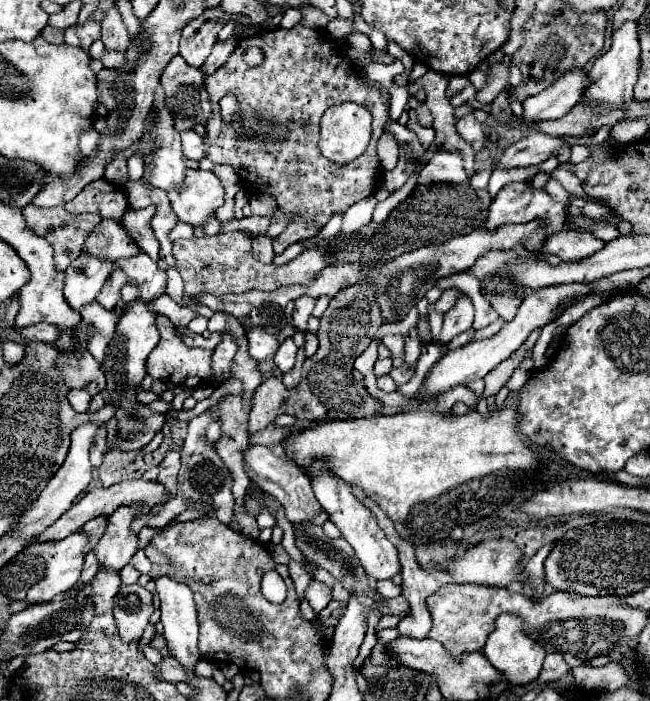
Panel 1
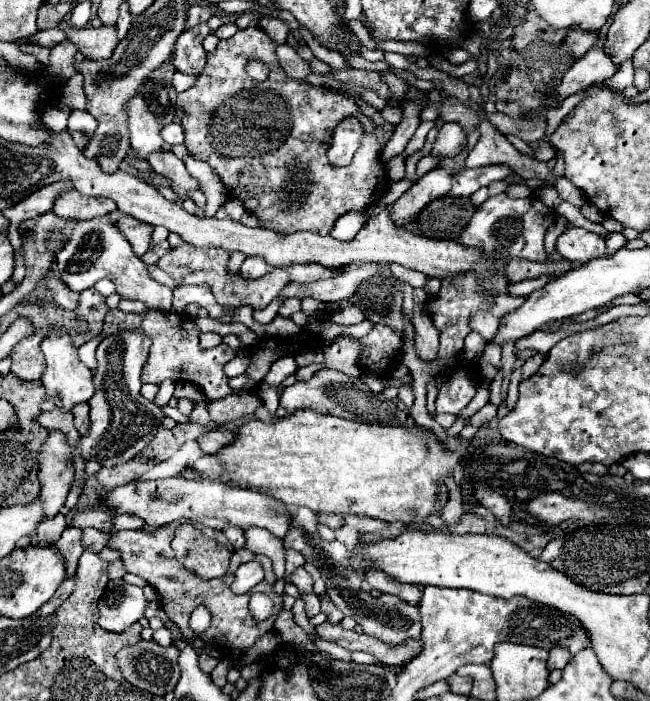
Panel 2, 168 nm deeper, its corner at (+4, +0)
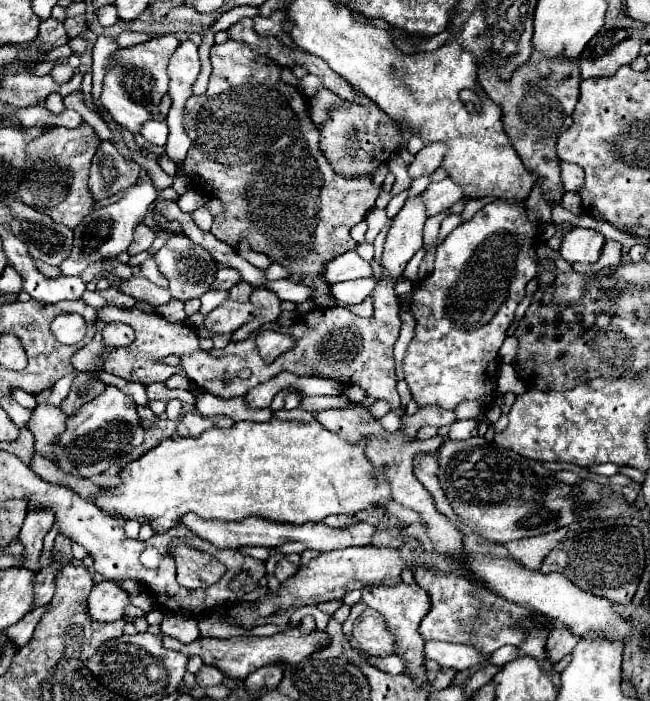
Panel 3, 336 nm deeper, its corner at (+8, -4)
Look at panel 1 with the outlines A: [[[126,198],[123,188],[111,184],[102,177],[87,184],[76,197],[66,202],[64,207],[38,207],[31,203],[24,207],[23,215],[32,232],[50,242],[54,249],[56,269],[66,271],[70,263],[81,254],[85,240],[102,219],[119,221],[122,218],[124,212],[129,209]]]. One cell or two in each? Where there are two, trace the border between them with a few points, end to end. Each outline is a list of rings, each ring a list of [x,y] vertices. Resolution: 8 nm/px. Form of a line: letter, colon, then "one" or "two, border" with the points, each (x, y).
A: two, border (62, 207), (71, 213), (94, 212), (102, 218)

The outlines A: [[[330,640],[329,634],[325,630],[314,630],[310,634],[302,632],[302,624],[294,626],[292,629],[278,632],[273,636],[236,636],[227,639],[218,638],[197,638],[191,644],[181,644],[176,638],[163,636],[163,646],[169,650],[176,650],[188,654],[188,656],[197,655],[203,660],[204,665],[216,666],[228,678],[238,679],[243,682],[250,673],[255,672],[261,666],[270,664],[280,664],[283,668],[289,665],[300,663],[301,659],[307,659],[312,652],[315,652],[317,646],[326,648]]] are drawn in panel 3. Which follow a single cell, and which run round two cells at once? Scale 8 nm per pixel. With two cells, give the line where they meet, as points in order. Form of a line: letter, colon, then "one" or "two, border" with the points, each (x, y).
A: one

